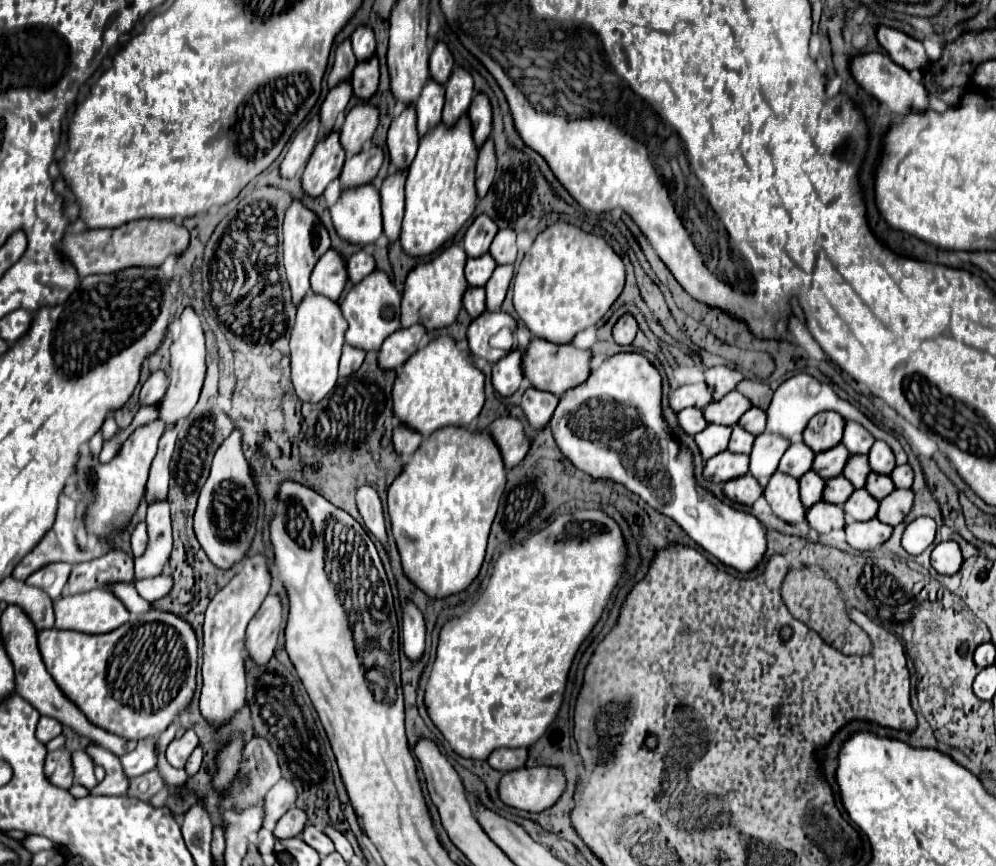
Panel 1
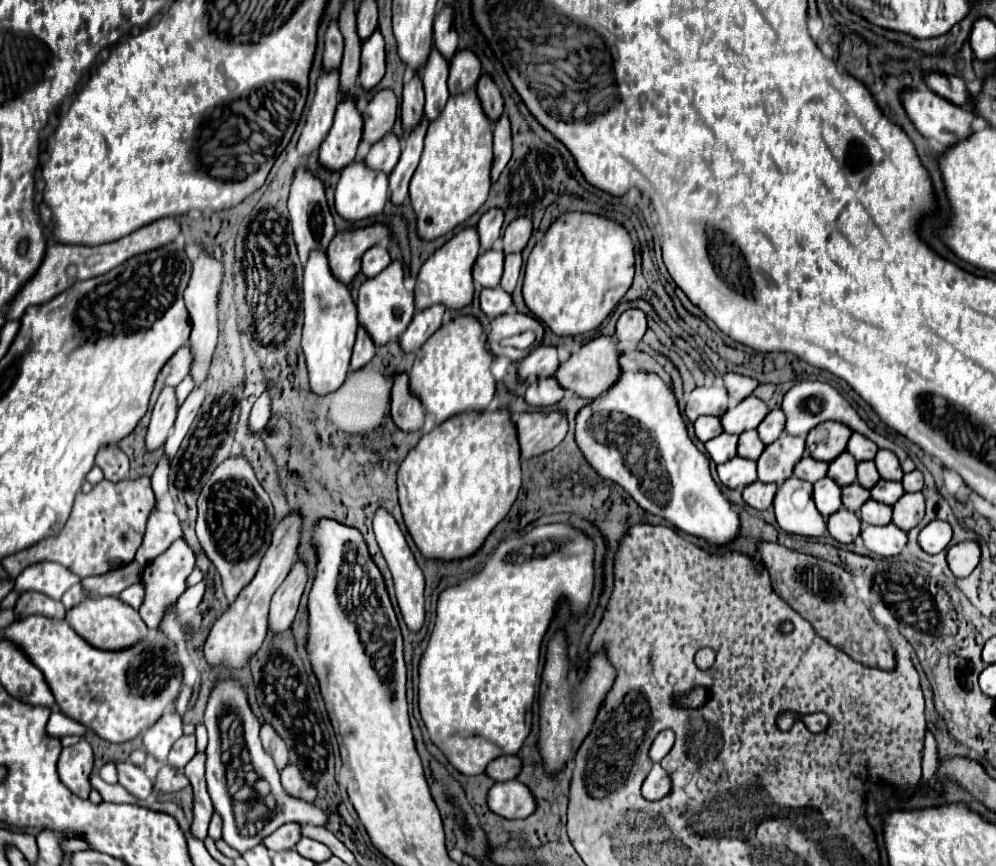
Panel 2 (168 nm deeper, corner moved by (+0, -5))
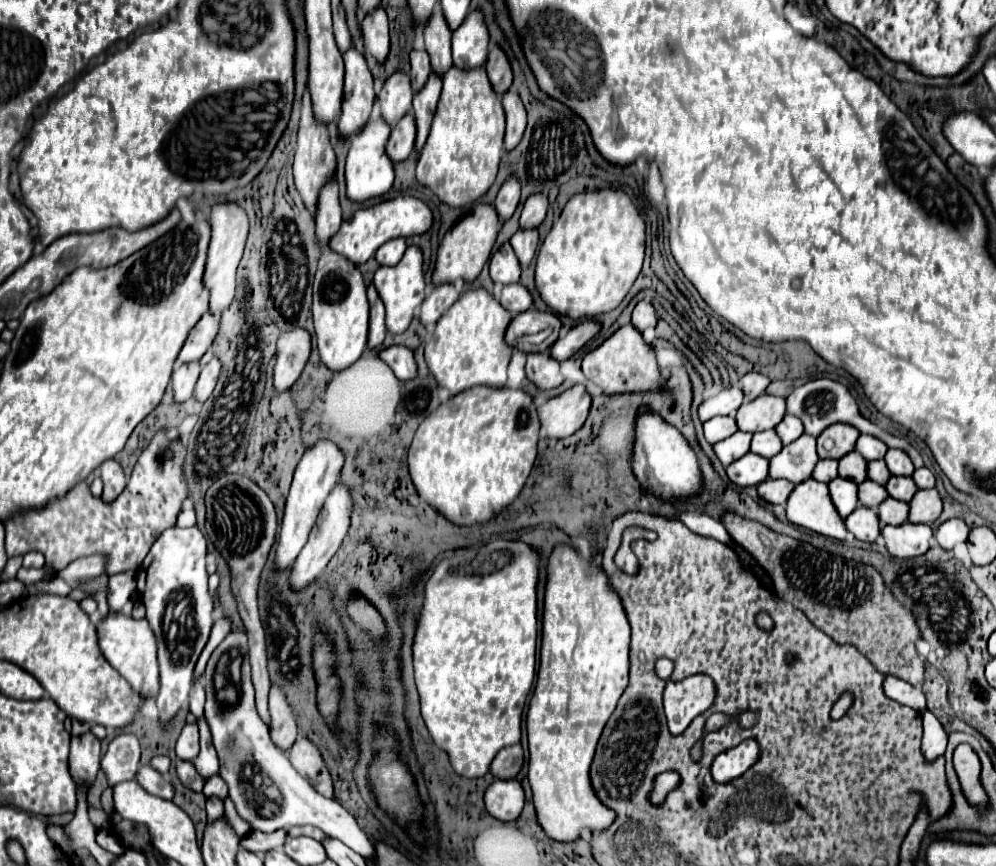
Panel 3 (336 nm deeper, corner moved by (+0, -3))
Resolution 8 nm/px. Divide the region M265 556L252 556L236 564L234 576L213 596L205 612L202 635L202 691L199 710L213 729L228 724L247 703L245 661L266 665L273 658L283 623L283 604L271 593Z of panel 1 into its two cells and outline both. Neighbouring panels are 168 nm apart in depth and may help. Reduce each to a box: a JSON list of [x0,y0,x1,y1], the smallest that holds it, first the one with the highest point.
[[199,556,271,729],[243,592,283,665]]

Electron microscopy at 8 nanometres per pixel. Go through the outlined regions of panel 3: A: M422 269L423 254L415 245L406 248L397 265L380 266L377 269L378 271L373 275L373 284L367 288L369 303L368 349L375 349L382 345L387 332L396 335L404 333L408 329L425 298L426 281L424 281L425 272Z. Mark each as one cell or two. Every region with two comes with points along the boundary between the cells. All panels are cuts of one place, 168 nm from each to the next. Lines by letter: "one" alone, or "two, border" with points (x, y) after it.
A: two, border (373, 284), (384, 310), (384, 325), (387, 331)

